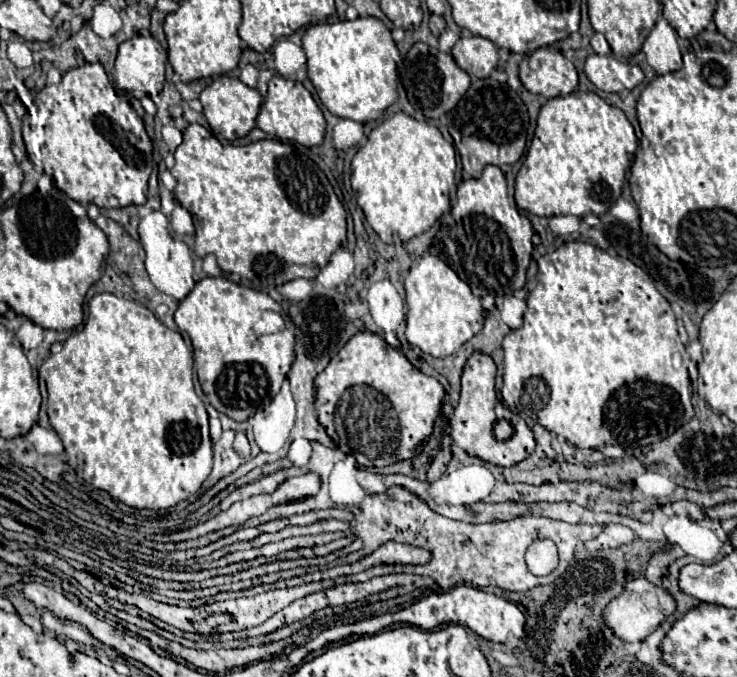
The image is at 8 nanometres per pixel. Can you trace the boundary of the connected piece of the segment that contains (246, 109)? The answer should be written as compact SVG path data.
M218 76L210 86L206 86L200 94L200 102L204 106L204 116L212 128L212 132L222 134L226 140L236 140L244 138L254 126L256 126L256 116L262 104L262 96L256 88L246 86L238 78L232 76Z

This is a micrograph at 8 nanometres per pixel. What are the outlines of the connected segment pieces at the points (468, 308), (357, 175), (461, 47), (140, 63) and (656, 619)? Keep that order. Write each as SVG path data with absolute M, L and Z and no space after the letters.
M424 254L416 260L406 276L406 340L418 346L422 352L444 358L454 354L466 340L482 330L484 316L480 298L476 298L466 282L462 282L456 272L442 262L438 256Z
M396 112L392 118L376 126L362 150L356 152L352 160L352 188L368 224L374 228L380 240L388 244L404 244L410 238L426 232L450 208L448 194L450 188L456 185L455 170L456 150L442 138L436 126L418 122L404 112Z
M482 36L460 38L452 48L452 56L462 70L478 78L488 78L498 64L496 44Z
M134 36L120 44L114 64L114 82L128 92L154 96L162 90L168 54L152 36Z
M628 576L624 590L614 600L610 600L610 604L604 610L604 626L610 628L620 640L632 644L644 640L650 632L654 632L664 620L664 616L668 616L672 610L674 610L674 600L662 586L650 584L644 576L638 578Z

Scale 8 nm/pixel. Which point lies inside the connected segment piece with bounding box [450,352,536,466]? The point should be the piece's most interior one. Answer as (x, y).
(480, 424)

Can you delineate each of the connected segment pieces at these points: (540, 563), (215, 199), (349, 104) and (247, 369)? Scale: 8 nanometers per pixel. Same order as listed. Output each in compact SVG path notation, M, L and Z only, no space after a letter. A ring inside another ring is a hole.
M536 540L526 552L526 564L536 576L550 574L558 564L556 544L552 544L552 540Z
M190 124L184 130L184 142L176 148L174 152L174 166L172 166L172 176L178 180L176 188L174 188L174 196L178 200L180 206L184 206L192 218L194 218L194 226L196 226L196 244L194 244L194 252L204 258L206 254L214 254L218 260L218 266L224 272L236 272L246 280L258 282L262 286L282 286L290 280L296 278L306 278L306 280L314 280L320 272L320 268L324 268L324 264L328 264L332 252L336 252L336 248L342 246L342 242L346 240L346 210L340 204L334 188L330 186L328 178L324 176L324 172L304 154L300 152L294 144L290 142L282 142L282 140L258 140L246 146L236 146L236 144L226 144L222 146L220 140L206 128L202 128L200 124Z
M374 16L310 25L302 38L308 56L308 78L312 80L320 102L340 118L368 122L396 100L398 86L398 48L390 30Z
M206 276L198 280L194 290L178 304L174 320L178 330L188 334L192 340L198 382L218 412L228 414L232 420L244 422L254 416L256 410L274 400L294 362L294 324L276 300L264 292L234 284L224 276Z

